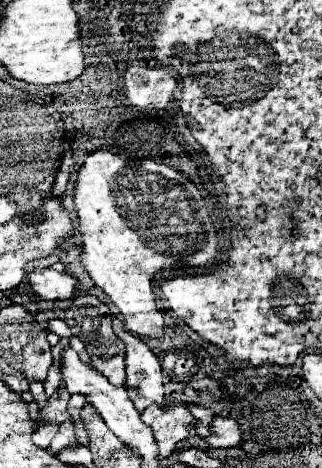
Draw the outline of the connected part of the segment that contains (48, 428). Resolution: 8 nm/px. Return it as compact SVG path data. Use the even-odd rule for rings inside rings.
M44 422L44 424L40 424L40 428L34 432L32 440L34 440L34 444L36 444L38 448L48 448L48 446L50 446L50 440L56 436L56 432L58 432L58 428L56 428L52 422Z

